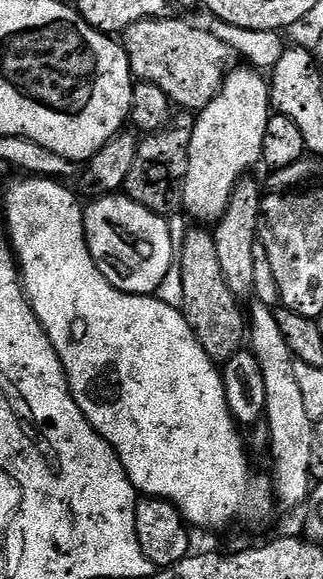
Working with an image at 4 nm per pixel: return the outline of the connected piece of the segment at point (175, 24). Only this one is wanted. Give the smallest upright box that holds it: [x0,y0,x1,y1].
[132,16,232,111]

